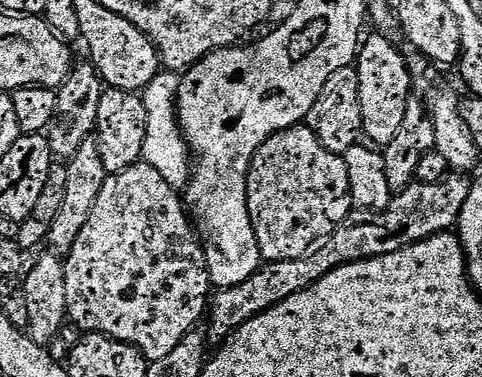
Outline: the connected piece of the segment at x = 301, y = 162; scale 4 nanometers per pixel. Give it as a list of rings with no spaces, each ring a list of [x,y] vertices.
[[[295,126],[286,128],[283,132],[272,134],[264,146],[254,155],[254,160],[250,163],[250,170],[246,173],[247,180],[247,206],[248,214],[251,216],[252,226],[255,228],[256,241],[259,242],[259,254],[263,261],[290,260],[305,257],[315,246],[322,244],[327,237],[331,236],[338,227],[347,219],[347,216],[354,208],[353,198],[350,194],[348,166],[342,154],[328,150],[316,138],[316,134],[309,126]]]

